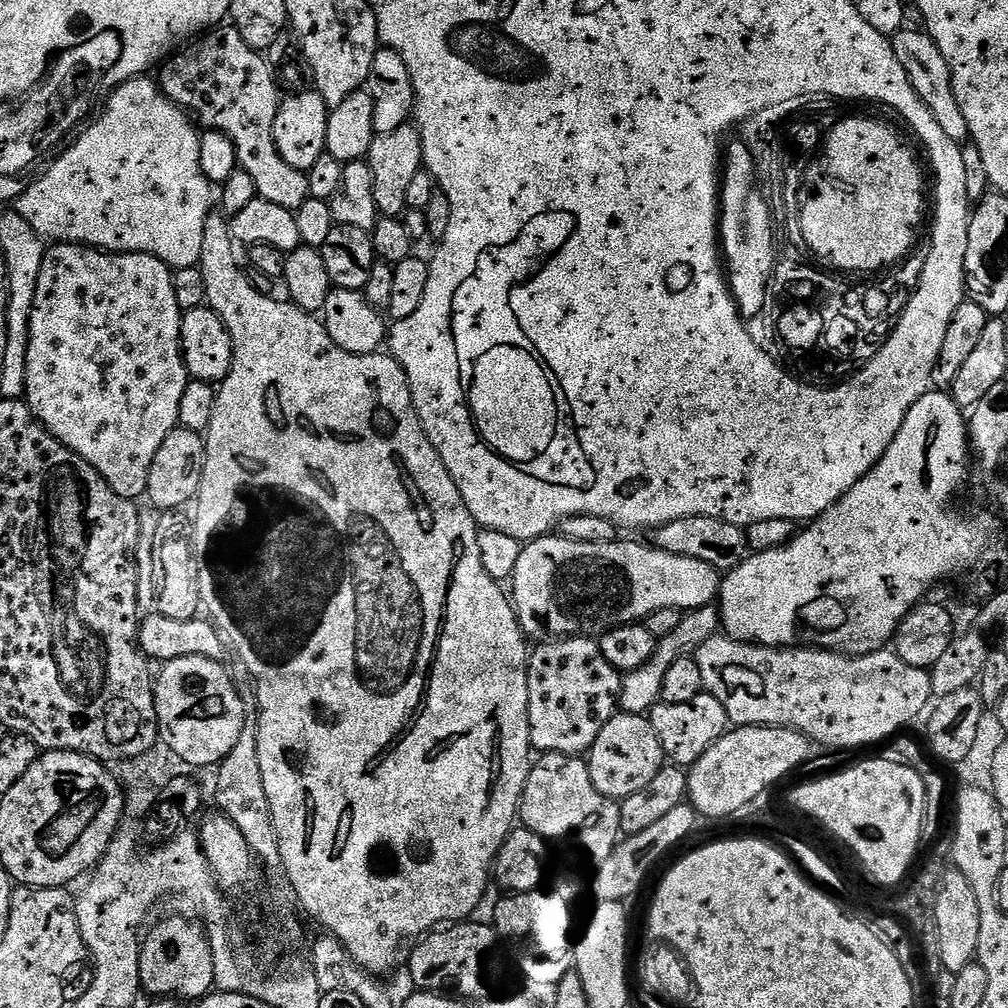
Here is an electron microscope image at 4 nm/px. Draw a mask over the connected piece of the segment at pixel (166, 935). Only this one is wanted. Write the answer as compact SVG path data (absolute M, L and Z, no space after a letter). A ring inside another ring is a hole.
M168 916L147 929L140 945L140 987L149 997L177 996L189 1002L199 1002L216 988L214 954L208 933L205 925L196 920Z

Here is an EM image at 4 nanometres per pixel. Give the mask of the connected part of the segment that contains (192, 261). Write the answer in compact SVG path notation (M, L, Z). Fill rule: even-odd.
M128 78L119 87L115 88L103 105L103 108L105 107L104 113L57 160L55 157L29 183L26 191L15 201L14 208L15 211L22 214L22 218L26 218L26 222L30 222L30 226L34 226L36 233L45 242L86 244L90 248L99 248L105 252L141 252L158 258L173 270L177 268L194 268L200 263L202 234L206 230L206 222L214 208L214 188L213 185L209 184L206 174L202 174L202 162L199 158L200 132L192 120L193 125L188 121L188 118L190 119L189 113L174 101L169 100L161 92L159 83L155 79L144 79L148 78Z

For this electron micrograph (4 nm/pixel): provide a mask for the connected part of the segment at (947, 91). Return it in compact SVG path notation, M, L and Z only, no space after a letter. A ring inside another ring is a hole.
M905 27L891 37L894 54L898 58L898 62L902 62L918 98L930 110L930 114L934 114L934 122L938 122L938 126L942 126L944 133L950 134L952 140L967 141L969 134L966 118L962 118L962 106L958 106L958 98L954 98L950 66L942 54L942 50L938 50L938 46L927 31L917 28Z

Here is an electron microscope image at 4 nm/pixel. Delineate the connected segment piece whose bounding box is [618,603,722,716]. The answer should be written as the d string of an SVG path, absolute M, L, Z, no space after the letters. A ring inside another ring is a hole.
M715 603L685 611L682 622L678 622L678 627L672 633L657 639L652 660L638 666L638 670L627 673L621 679L619 711L629 712L635 716L643 716L651 712L653 706L661 703L662 682L666 678L666 670L670 670L670 665L678 662L678 658L683 656L695 656L702 642L706 642L706 638L717 635L721 628L720 610Z

